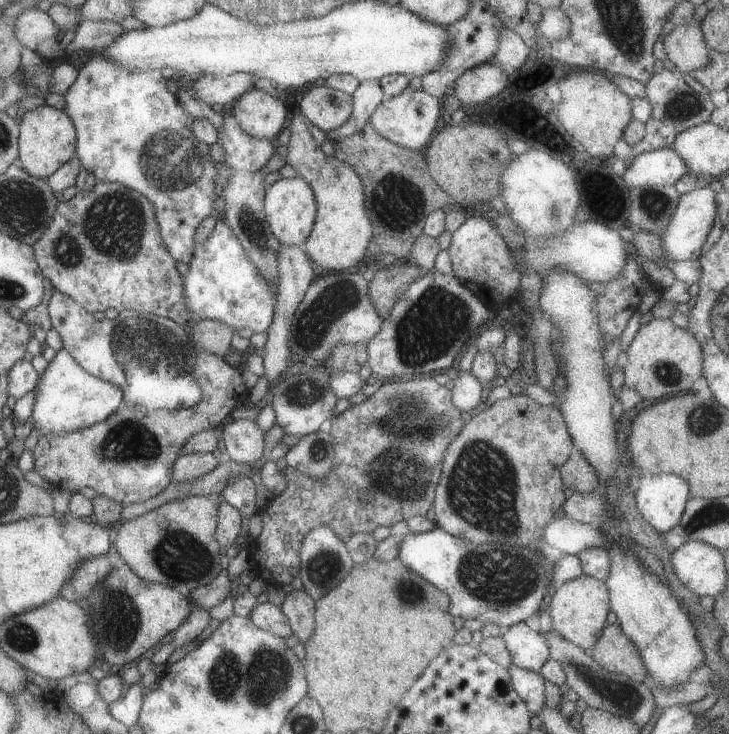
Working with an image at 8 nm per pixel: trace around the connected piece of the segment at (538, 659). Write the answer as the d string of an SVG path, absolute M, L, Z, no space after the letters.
M524 621L507 627L500 637L509 652L512 665L539 673L549 659L543 636L533 632Z

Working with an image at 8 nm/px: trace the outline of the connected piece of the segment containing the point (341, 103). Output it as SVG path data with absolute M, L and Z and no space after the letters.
M316 83L299 102L299 111L305 121L324 134L344 124L352 112L349 94Z

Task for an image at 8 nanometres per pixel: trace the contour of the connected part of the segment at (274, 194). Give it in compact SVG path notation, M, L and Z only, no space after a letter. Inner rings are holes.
M300 177L281 178L266 188L263 199L265 223L275 239L285 246L302 247L313 229L317 210L311 188Z

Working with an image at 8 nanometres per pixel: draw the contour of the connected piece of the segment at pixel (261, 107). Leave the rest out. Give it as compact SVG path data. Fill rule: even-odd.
M255 87L244 93L229 110L244 134L271 142L282 131L287 116L280 99Z

